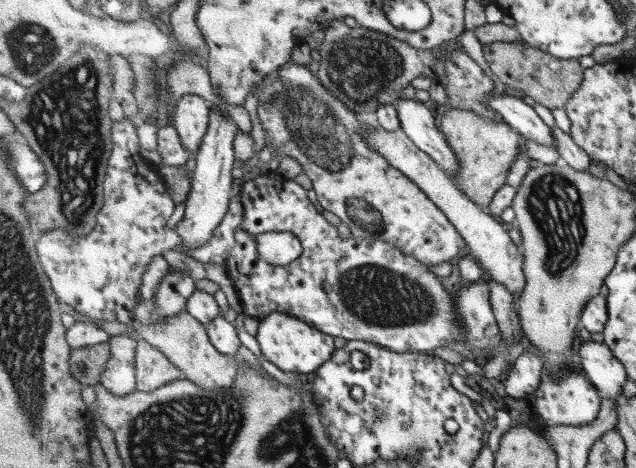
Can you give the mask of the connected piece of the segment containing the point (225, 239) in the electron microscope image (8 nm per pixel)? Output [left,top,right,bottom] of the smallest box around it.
[190,194,244,265]

